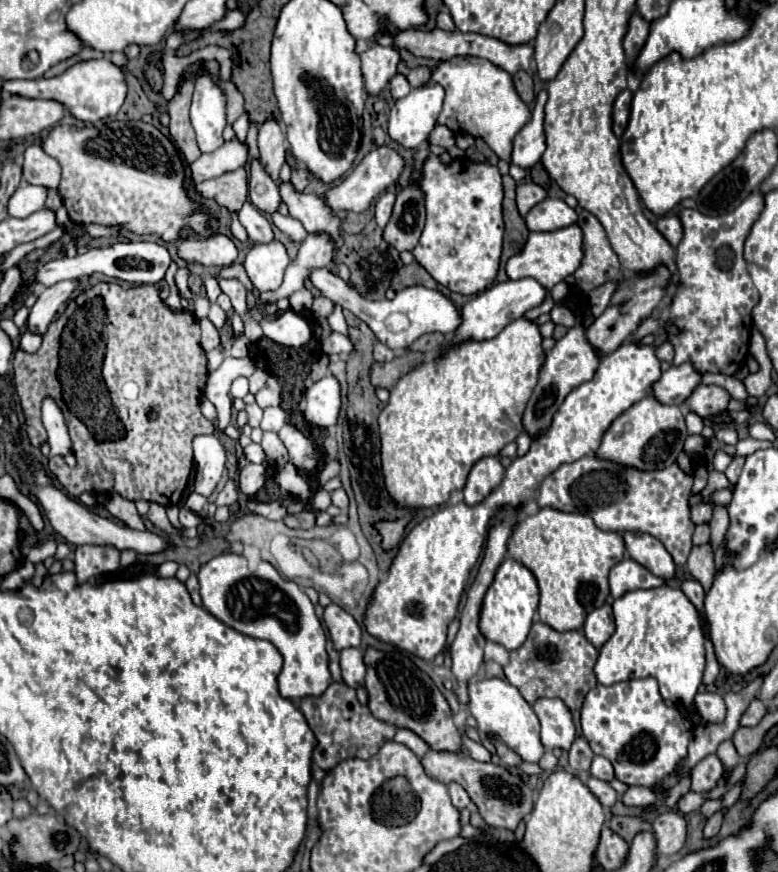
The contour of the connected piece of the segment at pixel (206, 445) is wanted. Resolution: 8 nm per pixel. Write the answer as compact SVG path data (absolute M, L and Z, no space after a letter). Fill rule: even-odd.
M199 435L193 439L193 459L195 493L209 497L225 471L225 447L217 435Z

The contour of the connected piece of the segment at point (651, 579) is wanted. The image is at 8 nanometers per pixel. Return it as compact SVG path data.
M623 559L619 561L611 573L609 573L609 585L611 585L611 595L617 599L617 597L623 597L625 593L629 591L635 591L635 589L655 589L655 587L661 587L665 581L651 575L643 565L639 565L637 561L633 559Z

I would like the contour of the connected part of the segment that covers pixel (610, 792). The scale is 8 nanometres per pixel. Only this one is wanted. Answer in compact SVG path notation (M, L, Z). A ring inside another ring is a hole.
M585 777L585 785L589 785L589 789L593 789L593 795L601 801L603 807L611 807L619 799L615 789L607 781L601 781L597 777Z

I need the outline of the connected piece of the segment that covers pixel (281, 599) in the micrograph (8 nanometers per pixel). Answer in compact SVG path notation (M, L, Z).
M223 553L223 555L213 557L209 563L201 567L197 577L201 585L203 607L211 615L215 615L219 621L233 627L235 631L245 633L249 637L257 637L257 639L267 639L279 649L279 653L283 655L283 669L277 677L277 683L279 683L279 693L285 699L297 701L297 697L305 697L305 693L323 693L325 691L325 685L333 681L327 669L327 651L325 651L327 639L315 615L313 603L309 601L309 597L303 593L301 587L297 587L293 581L283 579L271 563L259 561L257 565L251 565L243 555L233 555L233 553Z

